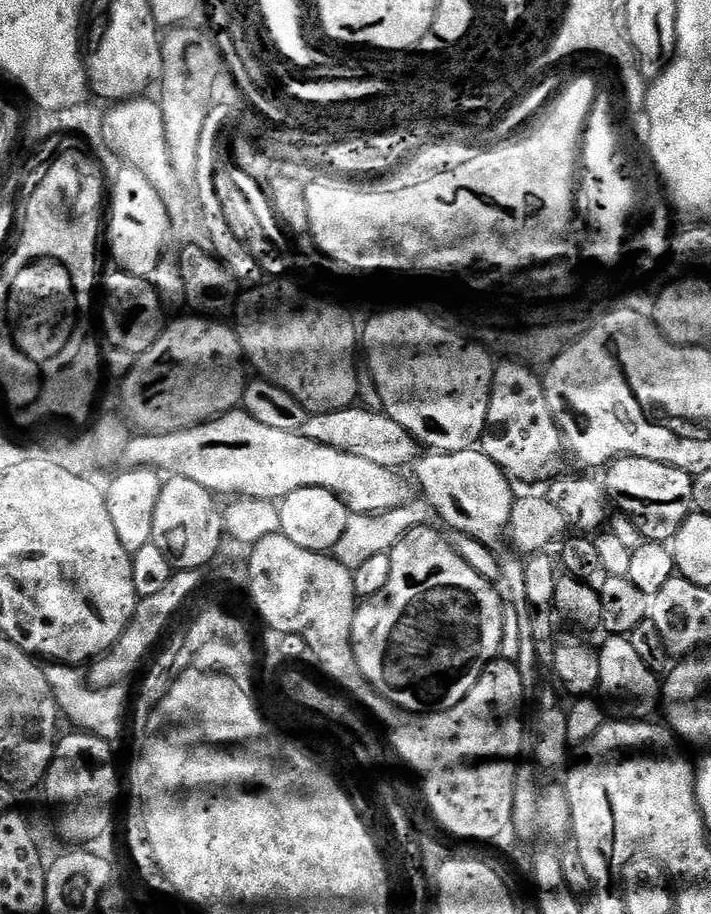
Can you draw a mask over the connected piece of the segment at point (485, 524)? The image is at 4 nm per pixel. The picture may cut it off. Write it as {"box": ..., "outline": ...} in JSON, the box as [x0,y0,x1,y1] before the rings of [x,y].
{"box":[414,448,516,546],"outline":[[[467,448],[461,452],[432,452],[431,454],[424,454],[417,459],[414,471],[416,471],[416,480],[420,483],[421,490],[424,491],[422,496],[429,509],[435,515],[437,512],[449,524],[447,527],[451,531],[461,532],[489,546],[495,545],[495,540],[499,536],[503,537],[505,535],[510,514],[516,501],[516,493],[514,494],[512,490],[514,486],[511,479],[505,475],[497,464],[490,462],[490,458],[484,451],[476,448]]]}

